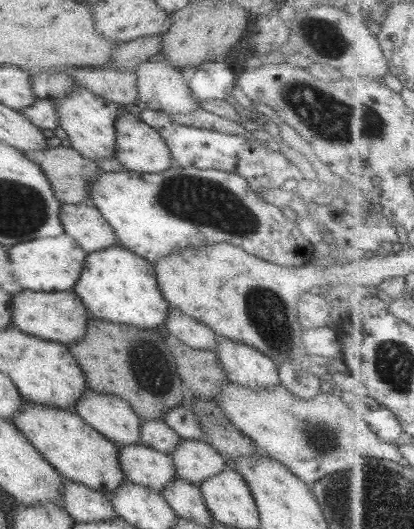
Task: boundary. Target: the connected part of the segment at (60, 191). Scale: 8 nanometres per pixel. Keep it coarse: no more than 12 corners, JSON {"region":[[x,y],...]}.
{"region":[[70,146],[44,149],[38,166],[62,204],[87,203],[95,160]]}

